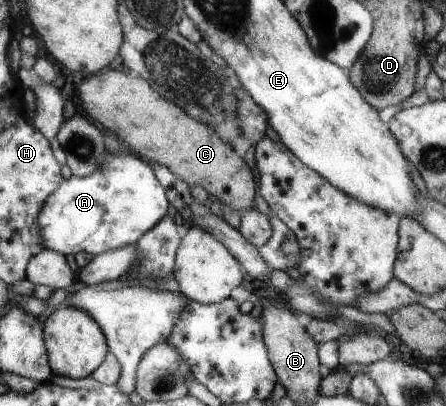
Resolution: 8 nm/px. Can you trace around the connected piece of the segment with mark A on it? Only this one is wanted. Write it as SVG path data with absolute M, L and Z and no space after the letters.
M108 152L100 169L86 177L64 179L47 199L39 215L43 244L66 256L82 251L98 255L138 243L166 215L167 188L158 180L150 165L134 153Z

